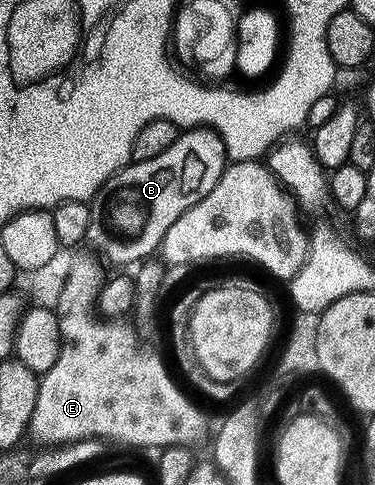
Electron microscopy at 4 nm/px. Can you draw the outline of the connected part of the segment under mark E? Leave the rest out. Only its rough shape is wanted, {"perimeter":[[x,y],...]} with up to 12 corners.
{"perimeter":[[74,256],[63,348],[29,428],[44,448],[195,445],[202,413]]}

